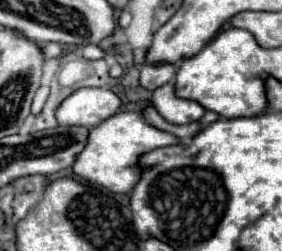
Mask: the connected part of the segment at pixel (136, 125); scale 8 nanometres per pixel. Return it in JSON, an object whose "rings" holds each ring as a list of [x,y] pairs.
{"rings":[[[120,111],[90,131],[90,141],[84,153],[80,153],[80,157],[76,159],[76,165],[72,167],[72,171],[78,177],[84,177],[96,185],[110,189],[112,193],[128,193],[134,189],[134,185],[140,179],[140,165],[138,165],[140,157],[154,149],[178,145],[178,143],[180,139],[176,135],[146,123],[142,113]]]}

